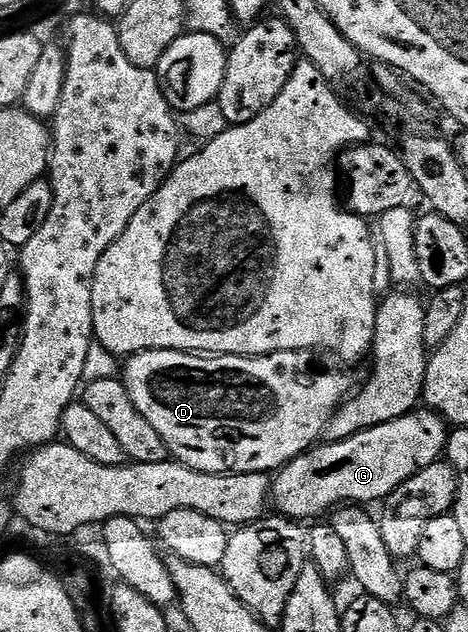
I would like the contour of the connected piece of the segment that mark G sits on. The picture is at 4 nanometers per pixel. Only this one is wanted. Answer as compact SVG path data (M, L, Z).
M432 411L419 412L379 423L342 442L318 444L283 466L271 481L271 501L274 506L277 504L276 512L305 523L342 503L384 502L411 475L442 460L446 452L451 429L445 418Z

